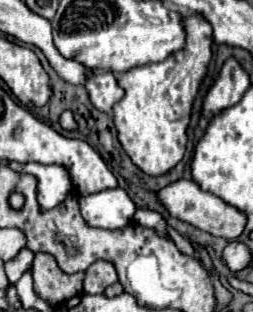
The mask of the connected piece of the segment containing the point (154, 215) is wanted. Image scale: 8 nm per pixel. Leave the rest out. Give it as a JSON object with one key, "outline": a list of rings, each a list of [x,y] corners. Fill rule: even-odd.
{"outline":[[[148,208],[137,209],[133,219],[135,222],[138,222],[138,224],[142,224],[142,226],[146,226],[147,228],[152,228],[161,236],[166,236],[169,238],[166,232],[167,221],[162,217],[161,214]]]}

